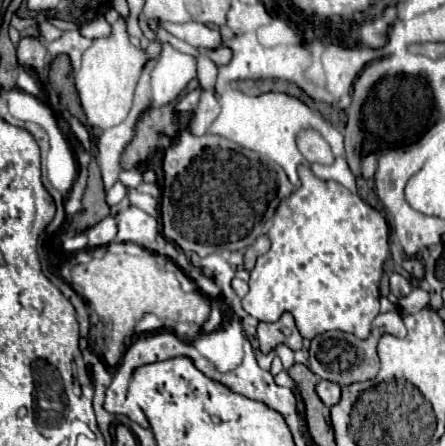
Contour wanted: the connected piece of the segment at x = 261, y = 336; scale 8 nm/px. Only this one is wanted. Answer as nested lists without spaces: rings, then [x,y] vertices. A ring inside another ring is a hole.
[[[284,313],[276,323],[258,323],[256,335],[262,353],[270,353],[280,343],[288,345],[292,351],[302,349],[302,337],[290,313]]]

